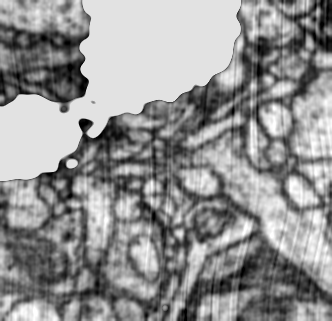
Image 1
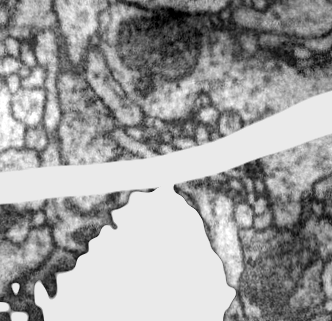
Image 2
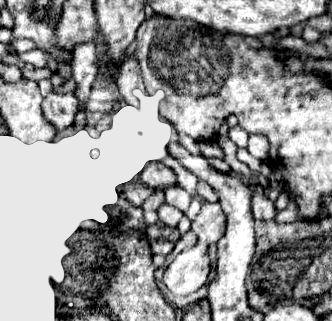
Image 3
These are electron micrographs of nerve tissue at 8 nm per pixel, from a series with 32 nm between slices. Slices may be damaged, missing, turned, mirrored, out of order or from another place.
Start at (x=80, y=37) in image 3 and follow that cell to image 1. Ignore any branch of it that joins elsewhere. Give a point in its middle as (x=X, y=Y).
(x=263, y=26)

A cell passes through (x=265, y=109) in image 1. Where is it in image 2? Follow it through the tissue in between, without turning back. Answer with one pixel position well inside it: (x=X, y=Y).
(x=29, y=106)

